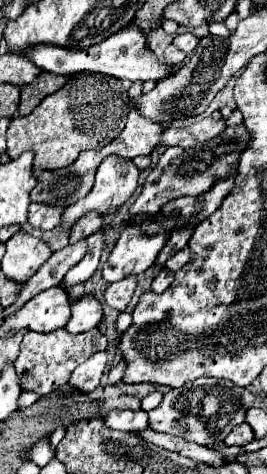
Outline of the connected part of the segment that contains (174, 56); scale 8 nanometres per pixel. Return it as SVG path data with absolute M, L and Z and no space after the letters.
M170 45L166 47L166 51L164 51L164 63L166 65L182 65L184 59L186 59L186 55L180 49L170 47Z

